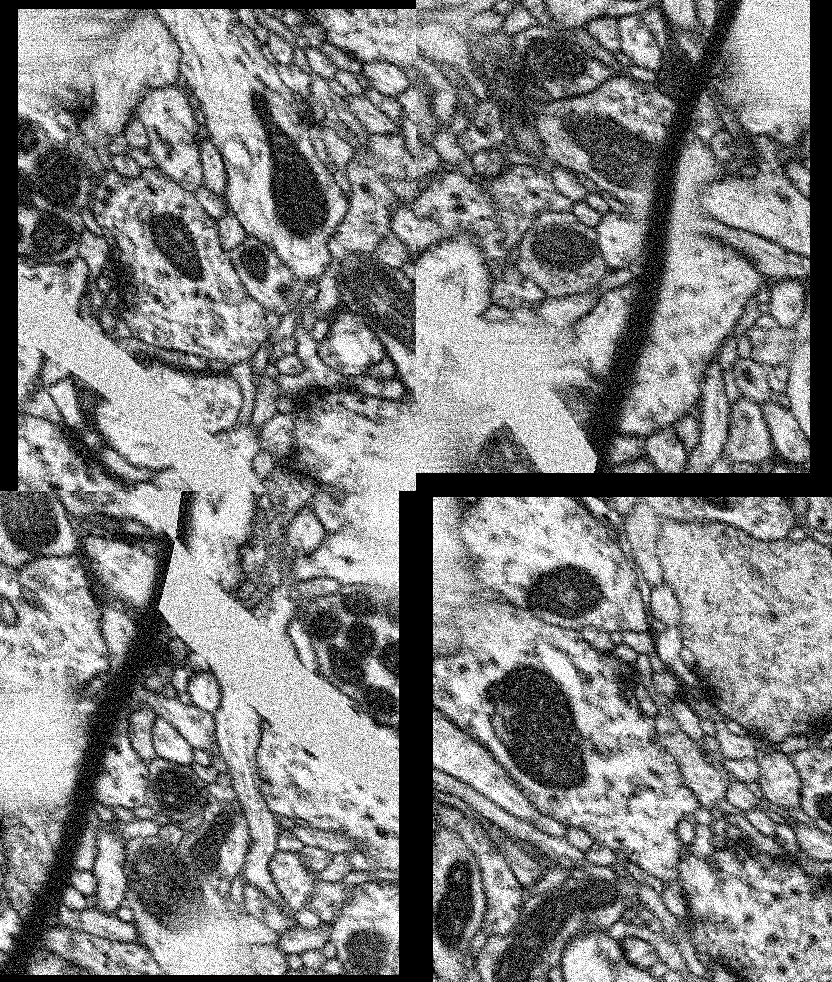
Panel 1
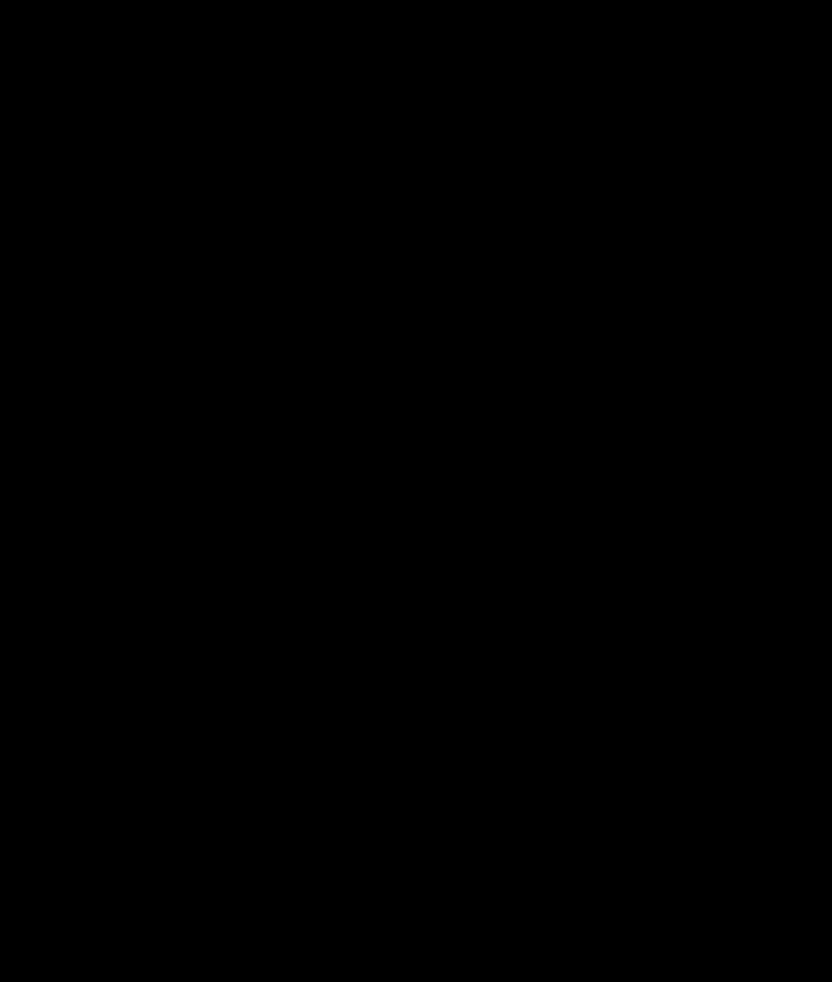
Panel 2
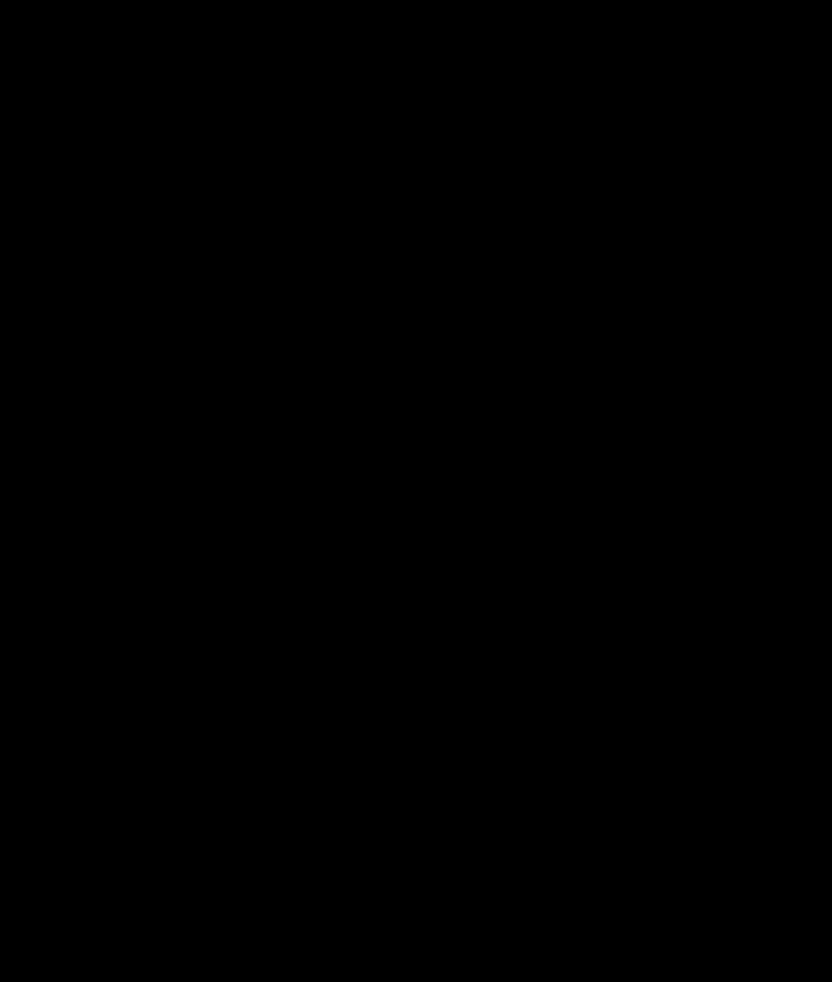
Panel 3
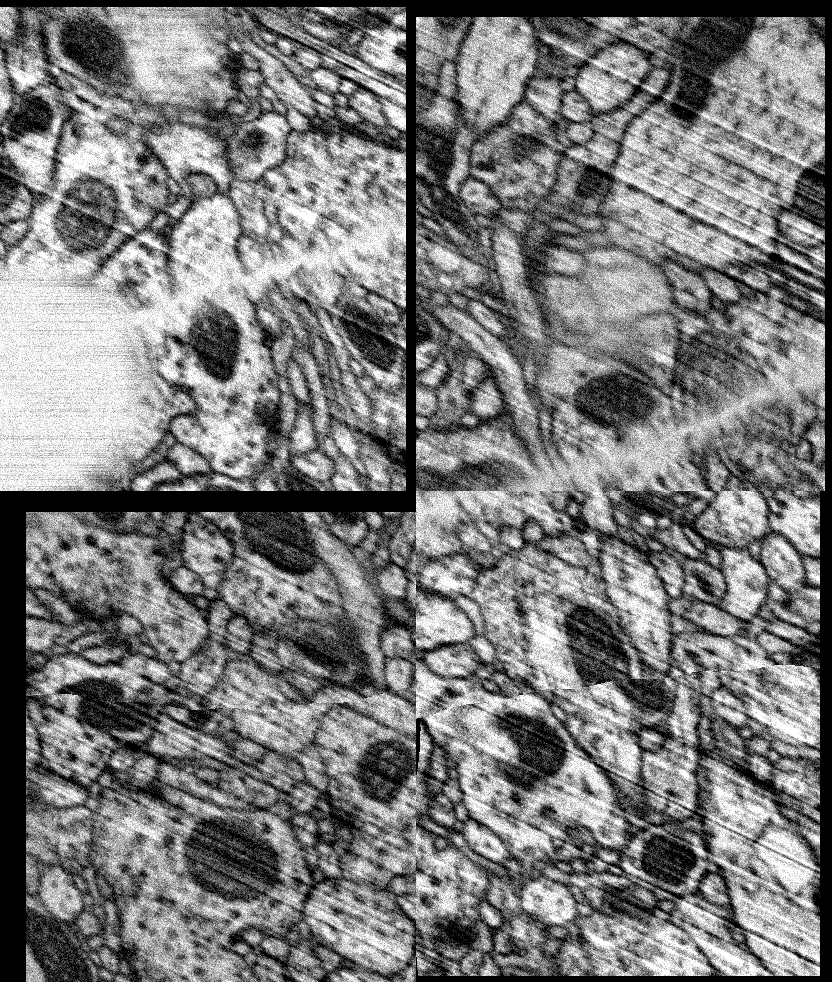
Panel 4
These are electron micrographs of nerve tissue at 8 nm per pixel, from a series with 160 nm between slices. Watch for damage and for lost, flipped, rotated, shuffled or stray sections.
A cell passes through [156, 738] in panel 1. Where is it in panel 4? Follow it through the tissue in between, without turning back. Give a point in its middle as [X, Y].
[739, 515]

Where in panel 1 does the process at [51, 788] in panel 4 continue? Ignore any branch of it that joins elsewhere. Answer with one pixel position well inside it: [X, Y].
[268, 961]

